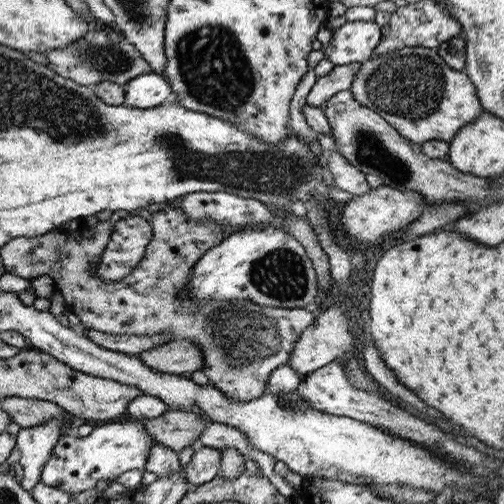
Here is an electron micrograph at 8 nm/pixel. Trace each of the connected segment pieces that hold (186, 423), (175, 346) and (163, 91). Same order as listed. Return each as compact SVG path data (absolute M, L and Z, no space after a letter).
M168 409L156 418L146 419L144 428L154 441L168 446L177 453L184 447L199 442L200 434L203 434L208 424L190 410Z
M182 339L166 342L158 347L137 354L148 368L164 374L184 374L201 370L202 350L192 340Z
M154 72L136 76L124 87L123 105L132 108L156 108L172 93L168 80Z

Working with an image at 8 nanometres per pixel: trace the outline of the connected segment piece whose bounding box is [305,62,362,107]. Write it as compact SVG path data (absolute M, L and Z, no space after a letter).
M354 62L352 64L344 64L342 66L334 66L332 70L324 76L317 77L312 89L306 95L305 104L320 107L321 104L330 100L334 94L348 90L354 83L354 75L360 69L362 63Z

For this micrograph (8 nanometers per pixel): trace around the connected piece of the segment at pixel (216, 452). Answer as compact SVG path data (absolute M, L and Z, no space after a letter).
M200 446L185 466L187 481L197 487L214 479L220 470L220 455L222 452L218 448Z

